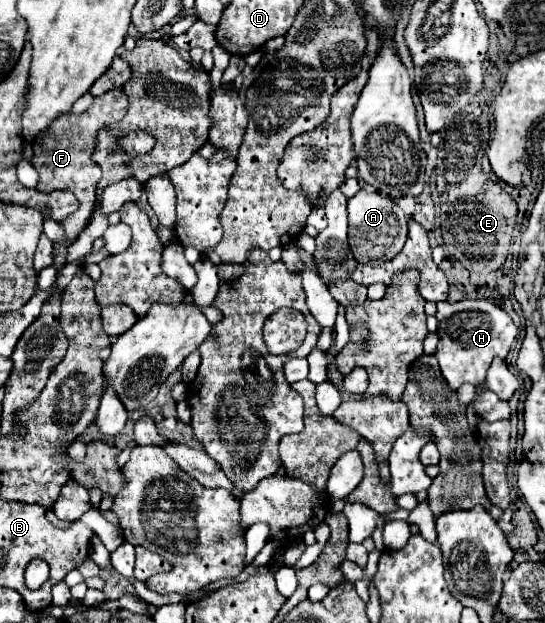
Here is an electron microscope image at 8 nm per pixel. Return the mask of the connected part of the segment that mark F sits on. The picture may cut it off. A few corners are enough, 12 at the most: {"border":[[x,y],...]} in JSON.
{"border":[[122,91],[58,117],[34,143],[38,191],[66,189],[80,209],[62,221],[78,237],[92,213],[98,129],[126,115]]}

